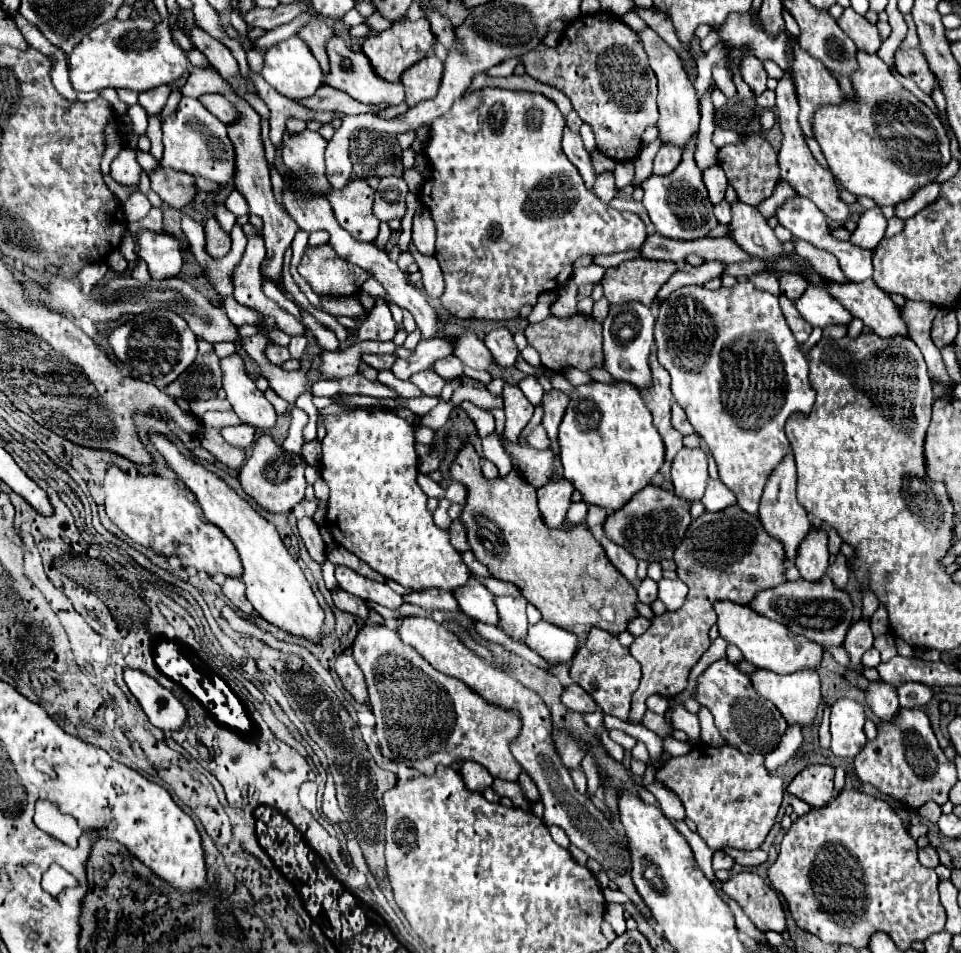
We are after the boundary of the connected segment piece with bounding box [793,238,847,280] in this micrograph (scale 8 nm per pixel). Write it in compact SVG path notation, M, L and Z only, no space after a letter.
M793 238L793 246L795 246L795 252L799 252L799 256L807 256L807 260L811 260L811 264L815 264L815 268L819 268L823 276L831 276L831 280L847 280L831 252L815 248L813 244L799 238Z

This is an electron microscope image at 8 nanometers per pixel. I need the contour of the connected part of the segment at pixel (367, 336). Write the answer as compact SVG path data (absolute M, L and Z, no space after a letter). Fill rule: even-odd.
M375 298L375 306L369 310L369 316L363 322L357 322L349 317L337 320L341 325L353 330L353 334L349 334L347 340L339 344L339 350L345 350L347 346L353 346L361 340L393 340L397 346L402 346L407 338L405 330L397 331L385 298Z

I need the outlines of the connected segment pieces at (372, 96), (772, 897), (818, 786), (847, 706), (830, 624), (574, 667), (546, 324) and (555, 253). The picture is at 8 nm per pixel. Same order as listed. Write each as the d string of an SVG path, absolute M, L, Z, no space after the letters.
M341 38L331 40L327 44L327 54L331 60L331 76L323 78L323 84L329 84L333 88L343 90L351 98L363 102L363 104L387 104L387 106L397 106L405 102L405 92L401 82L387 82L383 80L371 66L369 58L363 52L353 52Z
M741 872L723 882L723 890L743 908L749 920L761 930L785 932L785 908L777 892L767 886L757 874Z
M813 764L801 770L791 784L787 786L787 792L807 802L811 808L821 808L833 798L833 766Z
M839 698L831 706L831 752L839 758L853 758L867 742L863 734L865 710L859 702Z
M829 574L815 582L801 578L797 582L781 584L779 588L769 588L767 592L759 592L759 596L751 600L749 606L753 606L759 614L769 616L771 620L787 624L787 628L791 628L795 634L801 634L821 646L841 646L849 624L853 622L853 600L847 592L833 586Z
M591 628L585 644L575 652L571 660L571 678L579 686L583 686L593 700L601 706L605 714L617 716L621 720L627 720L629 706L631 706L631 696L635 688L639 686L639 662L623 648L617 638L611 632L605 632L601 628Z
M575 314L571 318L549 316L543 322L529 324L525 328L525 338L527 344L541 354L541 364L555 372L563 372L569 366L575 366L583 372L587 372L593 366L603 366L601 324L595 322L591 316L581 316L581 314Z
M483 88L479 92L473 92L471 96L465 96L457 100L449 112L439 116L431 124L431 142L425 146L425 156L433 168L431 176L431 192L429 196L419 196L425 208L429 208L435 224L437 224L437 244L435 244L435 258L439 260L439 266L445 276L445 290L441 294L443 308L457 316L457 318L485 318L485 320L509 320L517 318L521 306L535 304L537 296L541 292L559 290L569 278L575 258L579 256L597 256L597 254L613 254L623 250L635 250L645 240L645 224L643 220L633 212L619 212L611 208L609 204L601 202L593 192L587 192L583 178L579 176L577 168L567 160L565 152L561 150L561 138L565 130L565 118L561 116L559 108L553 100L539 92L523 92L523 90L505 90L505 88Z

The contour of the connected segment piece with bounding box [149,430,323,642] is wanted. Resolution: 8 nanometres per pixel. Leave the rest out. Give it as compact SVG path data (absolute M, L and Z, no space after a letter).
M149 430L149 442L161 452L167 466L177 474L177 478L183 480L185 486L195 494L205 518L215 526L219 526L223 534L235 544L243 564L241 580L247 588L247 600L253 604L259 616L263 616L267 622L291 634L317 642L319 636L323 636L323 610L307 578L303 576L299 564L287 552L277 528L271 522L267 522L245 498L241 498L217 474L197 464L193 458L181 454L175 442L171 442L167 436L155 430Z

